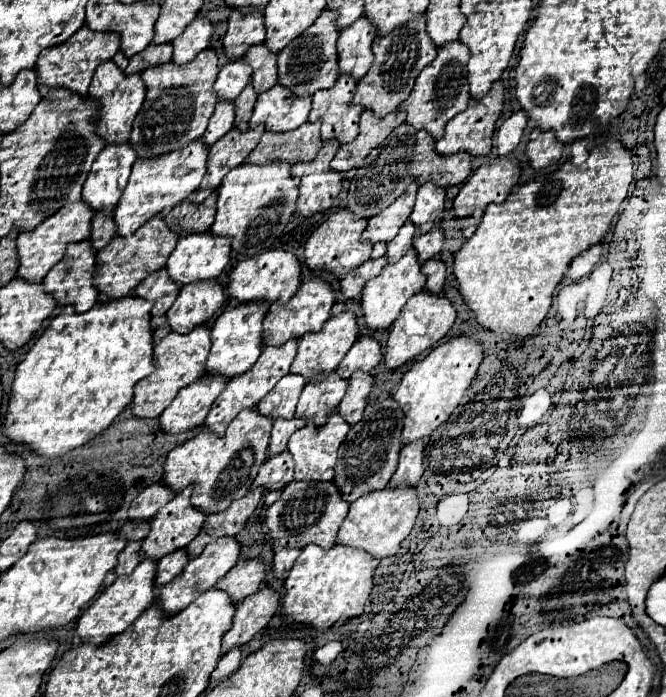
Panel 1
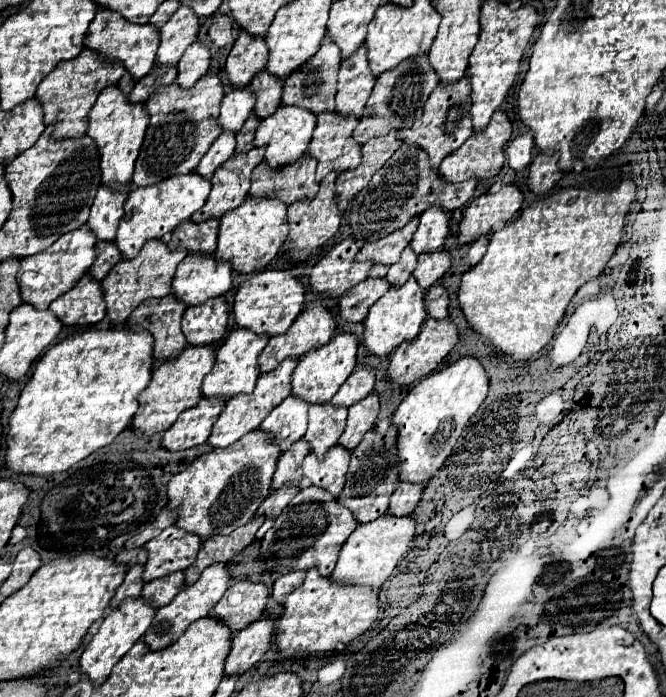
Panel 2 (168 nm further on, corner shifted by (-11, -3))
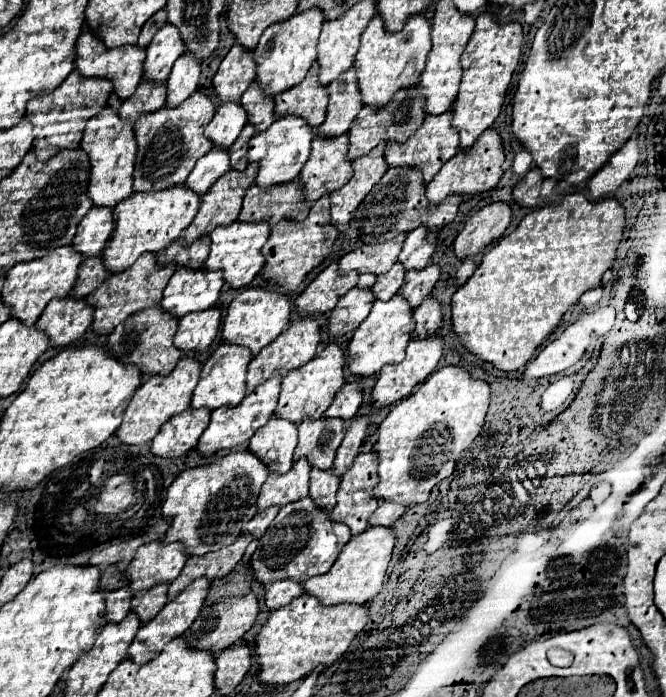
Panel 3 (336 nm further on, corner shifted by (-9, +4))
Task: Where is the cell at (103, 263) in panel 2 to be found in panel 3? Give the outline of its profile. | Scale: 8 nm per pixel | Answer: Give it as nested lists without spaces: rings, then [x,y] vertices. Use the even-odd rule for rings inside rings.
[[[100,256],[84,258],[82,264],[80,264],[80,270],[78,270],[76,286],[72,288],[72,296],[86,298],[86,296],[88,296],[92,290],[96,290],[106,278],[108,278],[108,272],[106,272],[104,258],[100,258]]]

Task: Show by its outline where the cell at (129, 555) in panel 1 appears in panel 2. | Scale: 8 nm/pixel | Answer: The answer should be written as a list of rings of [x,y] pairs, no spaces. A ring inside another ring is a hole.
[[[134,565],[128,569],[126,577],[124,577],[124,583],[118,587],[114,599],[112,599],[112,609],[120,607],[120,603],[126,599],[126,597],[138,597],[142,587],[144,587],[144,581],[142,581],[142,571],[144,567],[142,565]]]

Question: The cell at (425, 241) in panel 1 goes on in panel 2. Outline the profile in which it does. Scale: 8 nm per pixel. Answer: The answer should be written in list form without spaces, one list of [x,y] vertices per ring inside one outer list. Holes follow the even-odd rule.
[[[436,251],[428,257],[418,257],[418,265],[414,269],[414,279],[418,281],[422,291],[428,291],[434,283],[442,279],[442,275],[450,267],[450,255],[446,251]]]

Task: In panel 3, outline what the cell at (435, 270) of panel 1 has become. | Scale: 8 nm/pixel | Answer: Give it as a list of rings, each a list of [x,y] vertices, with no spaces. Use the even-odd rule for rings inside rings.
[[[428,296],[422,300],[422,304],[414,310],[414,318],[416,318],[416,330],[414,336],[426,336],[426,334],[434,334],[442,322],[442,310],[440,310],[440,302],[434,296]]]

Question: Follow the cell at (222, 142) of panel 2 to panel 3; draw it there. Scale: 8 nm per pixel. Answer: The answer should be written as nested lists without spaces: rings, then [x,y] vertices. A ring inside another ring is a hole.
[[[210,150],[196,162],[194,170],[186,178],[186,186],[198,194],[204,194],[228,170],[230,170],[230,154],[226,150]]]

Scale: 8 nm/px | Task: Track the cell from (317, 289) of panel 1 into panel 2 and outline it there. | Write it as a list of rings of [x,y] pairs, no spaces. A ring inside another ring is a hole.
[[[318,301],[312,303],[310,309],[302,311],[292,327],[278,337],[272,337],[264,351],[258,357],[258,369],[260,373],[268,373],[276,369],[286,357],[300,359],[308,351],[312,351],[318,345],[324,345],[332,339],[336,329],[334,315],[324,309]]]

